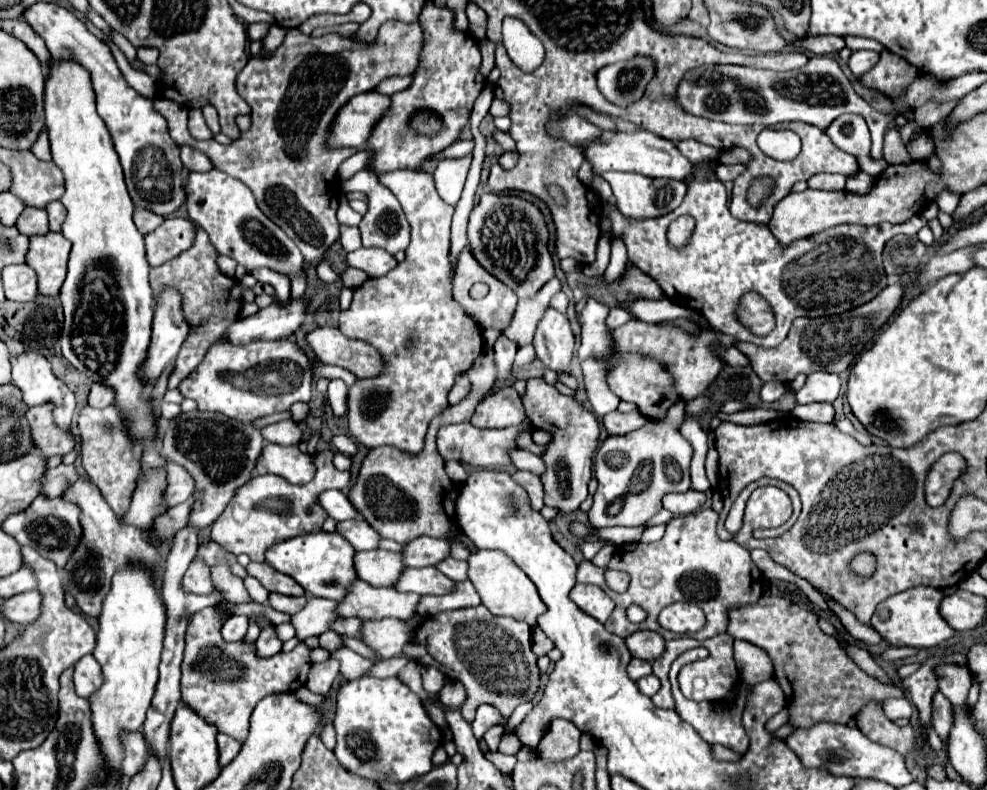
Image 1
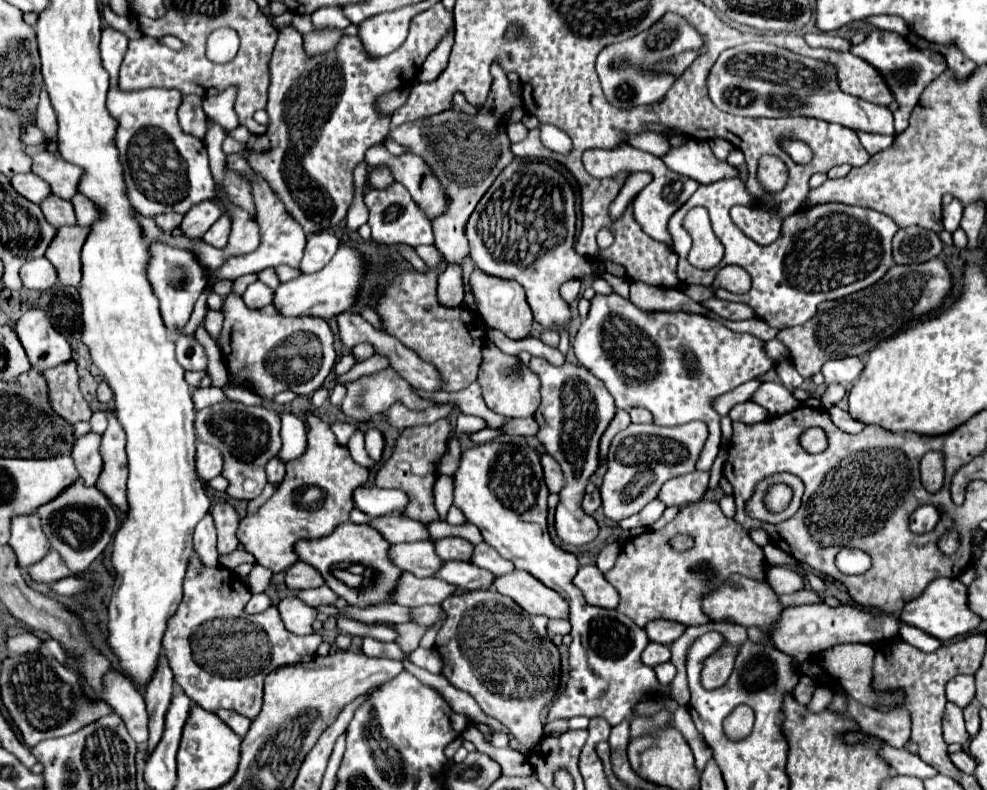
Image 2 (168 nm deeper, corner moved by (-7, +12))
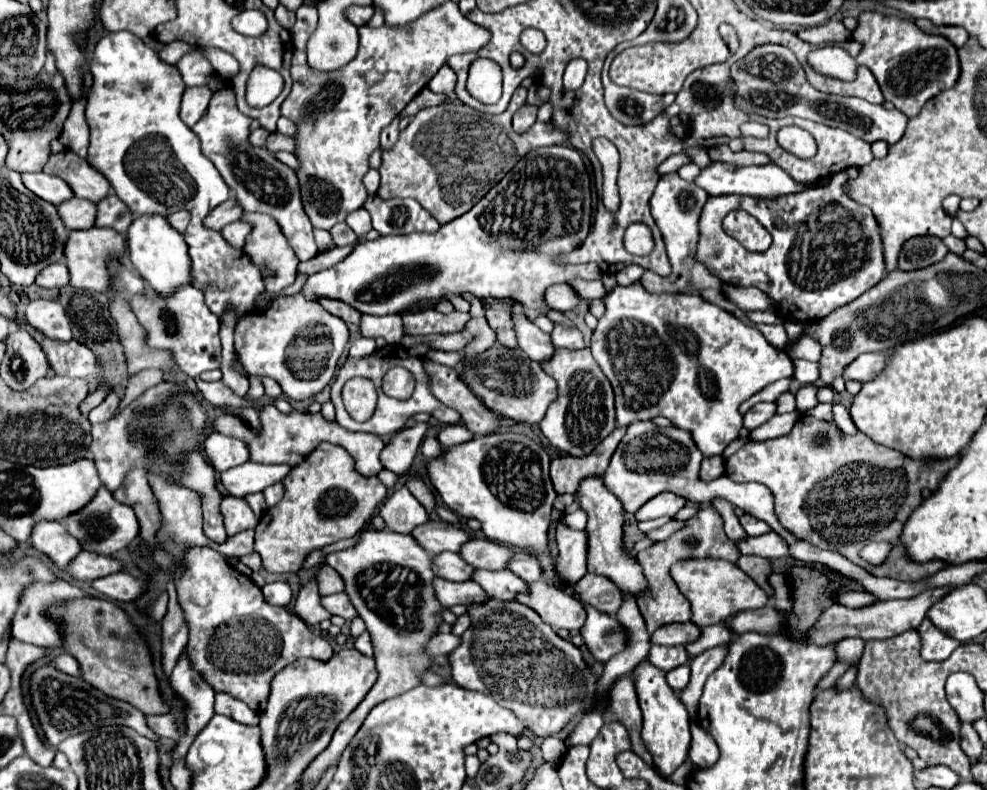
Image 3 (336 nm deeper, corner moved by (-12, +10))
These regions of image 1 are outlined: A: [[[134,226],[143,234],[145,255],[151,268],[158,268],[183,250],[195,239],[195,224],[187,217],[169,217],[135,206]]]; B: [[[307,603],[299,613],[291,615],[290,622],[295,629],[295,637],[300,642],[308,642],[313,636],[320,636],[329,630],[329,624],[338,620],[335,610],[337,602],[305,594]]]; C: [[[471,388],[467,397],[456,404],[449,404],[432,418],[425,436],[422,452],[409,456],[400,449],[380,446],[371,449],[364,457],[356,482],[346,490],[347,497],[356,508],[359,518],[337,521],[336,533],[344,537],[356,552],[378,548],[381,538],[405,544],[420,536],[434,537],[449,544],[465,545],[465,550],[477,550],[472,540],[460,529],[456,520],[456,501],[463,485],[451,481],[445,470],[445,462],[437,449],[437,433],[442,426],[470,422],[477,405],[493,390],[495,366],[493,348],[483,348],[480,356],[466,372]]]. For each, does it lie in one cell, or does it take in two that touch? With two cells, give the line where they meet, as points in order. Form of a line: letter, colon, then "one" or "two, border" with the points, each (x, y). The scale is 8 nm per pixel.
A: two, border (165, 216), (155, 228), (143, 234)
B: one
C: two, border (359, 518), (361, 517), (365, 520), (380, 538)

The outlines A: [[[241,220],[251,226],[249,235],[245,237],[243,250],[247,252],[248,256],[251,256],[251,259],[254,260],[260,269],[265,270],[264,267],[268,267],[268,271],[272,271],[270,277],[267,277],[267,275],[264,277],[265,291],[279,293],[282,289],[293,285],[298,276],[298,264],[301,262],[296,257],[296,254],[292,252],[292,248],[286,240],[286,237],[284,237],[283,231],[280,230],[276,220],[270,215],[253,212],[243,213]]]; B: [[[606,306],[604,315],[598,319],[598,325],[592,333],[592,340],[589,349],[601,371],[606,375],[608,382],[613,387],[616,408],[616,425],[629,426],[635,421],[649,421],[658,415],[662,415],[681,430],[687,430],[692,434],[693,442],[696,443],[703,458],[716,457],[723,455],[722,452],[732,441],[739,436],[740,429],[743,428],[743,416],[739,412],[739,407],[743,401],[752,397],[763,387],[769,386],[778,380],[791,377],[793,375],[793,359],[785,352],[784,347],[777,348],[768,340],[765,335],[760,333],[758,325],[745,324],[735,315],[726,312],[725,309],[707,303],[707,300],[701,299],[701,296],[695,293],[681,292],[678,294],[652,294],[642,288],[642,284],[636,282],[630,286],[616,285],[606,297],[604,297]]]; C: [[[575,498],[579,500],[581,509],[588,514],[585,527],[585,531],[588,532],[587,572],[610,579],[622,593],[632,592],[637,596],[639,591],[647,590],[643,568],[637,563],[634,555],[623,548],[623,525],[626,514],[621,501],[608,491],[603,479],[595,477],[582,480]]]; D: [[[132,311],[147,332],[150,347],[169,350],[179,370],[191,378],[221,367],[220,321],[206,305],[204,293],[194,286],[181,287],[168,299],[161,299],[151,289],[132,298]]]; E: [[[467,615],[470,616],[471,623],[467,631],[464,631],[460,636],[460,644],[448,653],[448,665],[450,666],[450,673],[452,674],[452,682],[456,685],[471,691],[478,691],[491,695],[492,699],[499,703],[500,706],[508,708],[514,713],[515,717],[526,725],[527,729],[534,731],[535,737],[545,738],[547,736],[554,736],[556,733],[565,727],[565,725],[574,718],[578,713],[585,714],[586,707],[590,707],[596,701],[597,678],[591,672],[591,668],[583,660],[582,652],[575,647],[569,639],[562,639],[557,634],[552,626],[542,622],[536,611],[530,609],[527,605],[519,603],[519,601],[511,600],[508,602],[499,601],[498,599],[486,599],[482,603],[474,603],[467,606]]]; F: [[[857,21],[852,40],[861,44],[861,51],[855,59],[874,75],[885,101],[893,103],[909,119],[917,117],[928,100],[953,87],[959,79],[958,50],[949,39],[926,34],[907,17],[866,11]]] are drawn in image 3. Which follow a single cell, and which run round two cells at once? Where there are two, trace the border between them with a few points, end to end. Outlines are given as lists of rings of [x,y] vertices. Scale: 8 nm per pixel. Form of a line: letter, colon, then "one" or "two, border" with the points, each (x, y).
A: one
B: one
C: one
D: one
E: one
F: one

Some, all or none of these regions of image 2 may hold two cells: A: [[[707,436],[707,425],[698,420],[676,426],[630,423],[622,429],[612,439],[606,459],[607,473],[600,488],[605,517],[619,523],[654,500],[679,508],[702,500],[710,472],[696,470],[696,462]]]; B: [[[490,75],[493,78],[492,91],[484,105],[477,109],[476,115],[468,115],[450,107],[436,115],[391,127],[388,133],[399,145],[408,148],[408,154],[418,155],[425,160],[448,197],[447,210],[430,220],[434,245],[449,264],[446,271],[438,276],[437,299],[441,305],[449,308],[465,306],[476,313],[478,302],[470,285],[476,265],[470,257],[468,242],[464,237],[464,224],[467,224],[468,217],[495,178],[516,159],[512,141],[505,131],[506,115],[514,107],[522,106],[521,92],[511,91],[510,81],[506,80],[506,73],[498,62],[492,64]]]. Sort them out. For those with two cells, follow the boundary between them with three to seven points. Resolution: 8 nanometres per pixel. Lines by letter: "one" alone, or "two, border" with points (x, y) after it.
A: two, border (696, 470), (667, 480), (658, 490), (656, 499)
B: two, border (449, 265), (454, 264), (459, 269), (463, 289), (463, 305)

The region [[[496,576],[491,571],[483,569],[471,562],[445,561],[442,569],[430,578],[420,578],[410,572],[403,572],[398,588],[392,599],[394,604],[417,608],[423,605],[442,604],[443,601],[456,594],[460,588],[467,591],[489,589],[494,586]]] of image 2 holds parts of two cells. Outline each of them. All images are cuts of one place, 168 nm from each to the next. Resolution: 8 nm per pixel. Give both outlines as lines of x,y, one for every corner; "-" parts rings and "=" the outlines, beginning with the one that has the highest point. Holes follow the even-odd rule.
445,561
434,576
463,590
489,589
494,586
496,576
471,562
=
403,572
392,599
394,604
417,608
423,605
442,604
456,594
460,588
437,577
420,578
410,572

